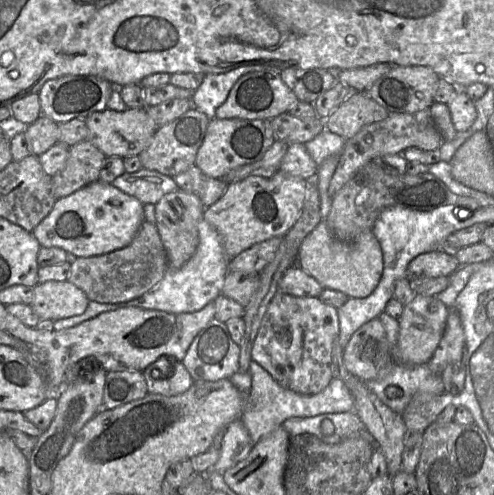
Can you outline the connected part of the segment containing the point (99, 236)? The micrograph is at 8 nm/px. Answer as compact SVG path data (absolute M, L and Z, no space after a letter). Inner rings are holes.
M93 182L57 199L51 212L32 230L41 247L58 247L71 257L98 256L128 246L145 221L144 204L112 184Z

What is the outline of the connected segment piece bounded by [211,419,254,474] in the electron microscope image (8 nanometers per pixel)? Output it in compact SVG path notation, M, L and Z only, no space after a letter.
M242 420L233 421L224 430L220 457L211 470L223 474L244 460L253 446L254 443Z

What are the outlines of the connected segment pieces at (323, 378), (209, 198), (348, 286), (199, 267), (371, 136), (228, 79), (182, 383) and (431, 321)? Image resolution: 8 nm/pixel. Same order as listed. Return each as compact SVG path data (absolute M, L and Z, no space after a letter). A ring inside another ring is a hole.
M278 291L269 302L267 310L261 320L260 327L251 350L251 357L252 360L255 361L257 364L259 364L264 370L266 370L281 387L300 394L307 394L307 395L317 394L322 390L324 390L333 378L332 351L334 343L338 337L338 334L339 334L339 317L337 308L323 303L318 297L295 297L283 293L281 291ZM286 329L290 330L291 332L291 338L289 341L287 341L284 336L284 331Z
M195 164L173 179L180 190L198 196L206 208L217 202L228 187L223 179L206 176Z
M325 220L302 241L297 265L314 277L324 289L340 291L349 298L369 296L379 284L384 269L381 245L372 230L363 232L353 241L341 241L332 235Z
M203 218L198 223L199 245L193 257L179 269L168 268L164 278L152 290L138 298L115 304L89 301L86 310L76 316L54 321L53 330L60 331L76 326L102 312L114 311L124 307L139 307L147 310L158 310L172 314L192 313L201 310L208 303L222 294L224 279L229 272L227 257L222 238L217 230Z
M429 108L415 113L389 113L386 119L364 126L356 135L346 141L337 168L331 178L328 194L334 197L359 168L375 158L387 154L402 154L411 147L436 150L441 147L443 142L443 137L434 124Z
M248 65L225 73L207 74L200 86L193 92L191 99L194 107L212 120L216 118L217 108L226 101L231 88L241 76L253 71L265 70L280 73L282 69L284 68L269 65Z
M160 357L142 371L150 394L176 396L194 383L182 362Z
M418 293L406 305L399 319L398 341L395 346L394 362L419 365L428 363L433 357L446 329L450 308L435 296Z

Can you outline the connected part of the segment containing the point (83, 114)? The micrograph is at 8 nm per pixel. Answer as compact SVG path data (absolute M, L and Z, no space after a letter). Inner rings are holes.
M65 75L46 81L38 92L42 115L49 117L54 122L61 124L72 119L86 119L95 112L107 109L107 101L114 89L109 81L97 76Z

